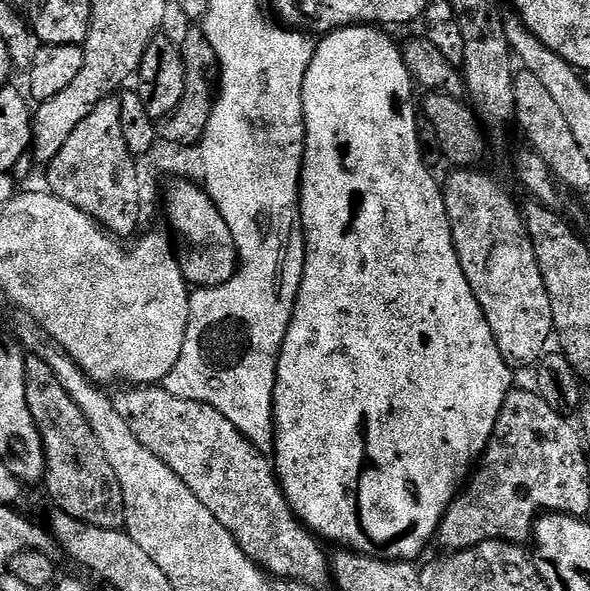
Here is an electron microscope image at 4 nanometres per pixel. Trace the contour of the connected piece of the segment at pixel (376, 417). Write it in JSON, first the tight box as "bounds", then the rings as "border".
{"bounds":[273,26,514,562],"border":[[[350,26],[339,28],[320,37],[319,43],[314,47],[311,66],[307,66],[307,74],[303,78],[303,114],[305,115],[305,157],[301,167],[301,225],[305,231],[305,265],[303,266],[303,282],[295,302],[295,310],[291,318],[291,326],[287,330],[287,338],[281,347],[281,353],[277,359],[277,377],[275,378],[275,398],[273,399],[273,452],[275,459],[275,471],[277,479],[281,482],[281,489],[289,503],[289,509],[297,516],[297,519],[322,541],[330,540],[345,550],[352,550],[362,556],[373,556],[376,560],[399,560],[402,562],[416,561],[416,556],[428,546],[436,537],[437,529],[441,526],[441,520],[445,511],[453,503],[458,495],[459,486],[466,483],[471,469],[480,461],[485,447],[489,444],[491,434],[495,430],[495,422],[499,418],[499,410],[503,410],[503,402],[507,394],[514,387],[513,376],[508,362],[499,354],[499,346],[495,342],[495,334],[491,334],[491,326],[467,282],[467,274],[463,274],[463,266],[459,262],[459,254],[455,250],[455,242],[451,234],[451,222],[447,218],[447,206],[445,205],[445,193],[442,185],[432,176],[430,165],[426,164],[419,138],[417,137],[417,118],[419,104],[413,101],[415,85],[413,76],[407,70],[402,49],[393,45],[389,36],[384,36],[384,31],[373,26]]]}

